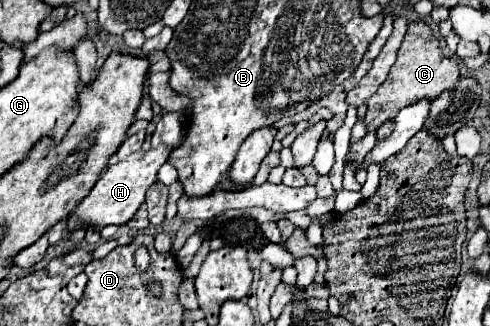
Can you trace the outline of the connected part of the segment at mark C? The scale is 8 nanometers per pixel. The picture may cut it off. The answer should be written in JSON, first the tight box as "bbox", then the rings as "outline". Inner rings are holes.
{"bbox":[365,20,459,132],"outline":[[[425,20],[409,22],[397,62],[393,64],[387,80],[379,86],[379,90],[367,102],[369,104],[369,110],[365,116],[367,130],[377,132],[377,128],[385,120],[395,118],[401,108],[411,106],[423,98],[435,100],[443,90],[453,88],[457,80],[459,80],[459,62],[451,56],[445,56],[439,38],[433,34],[433,28]]]}

